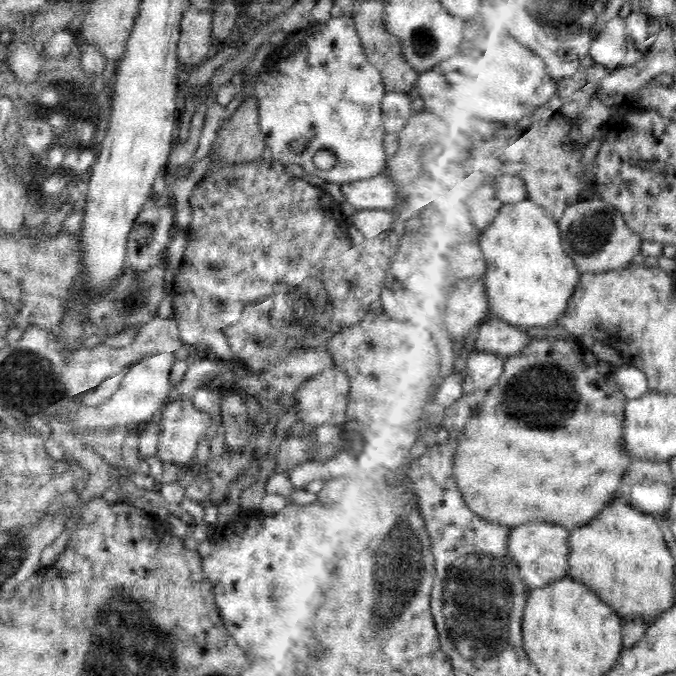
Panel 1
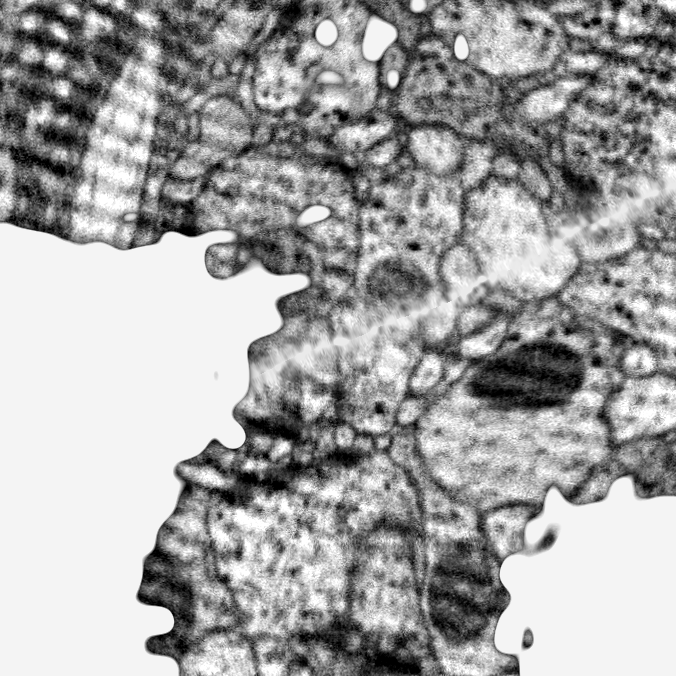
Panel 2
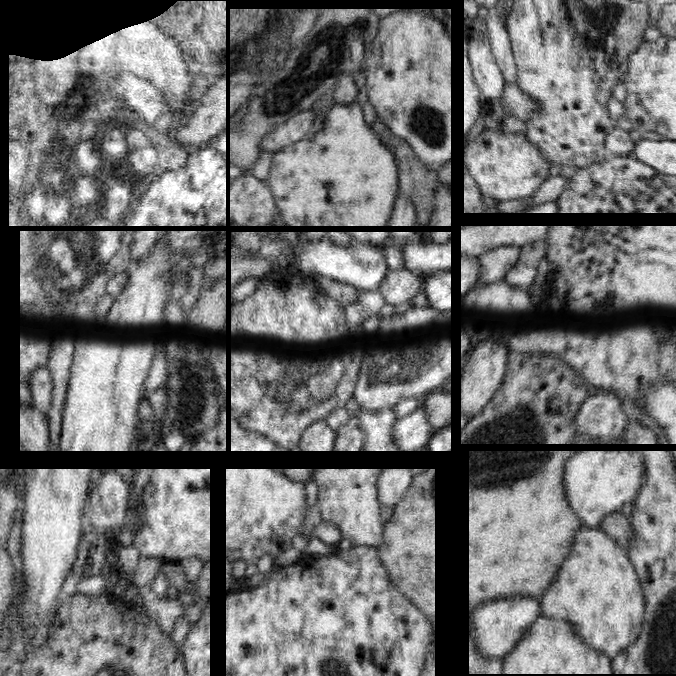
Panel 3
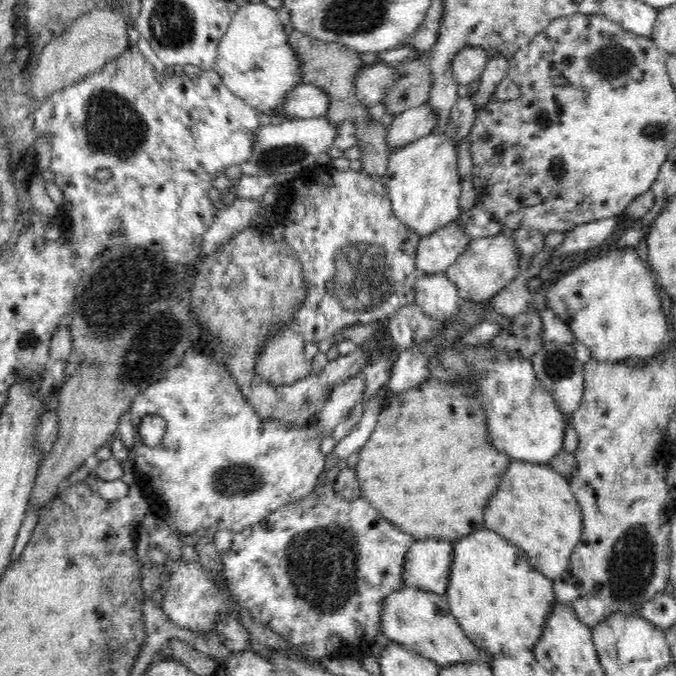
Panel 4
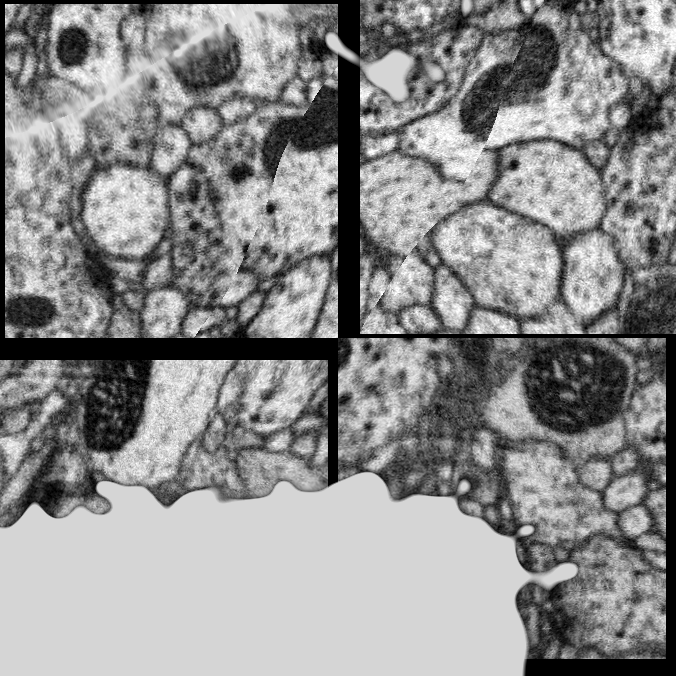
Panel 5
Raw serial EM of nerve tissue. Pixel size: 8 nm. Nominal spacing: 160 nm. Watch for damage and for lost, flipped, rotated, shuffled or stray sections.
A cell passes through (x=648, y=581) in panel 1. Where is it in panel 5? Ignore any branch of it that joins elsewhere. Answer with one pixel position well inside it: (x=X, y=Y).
(x=543, y=181)

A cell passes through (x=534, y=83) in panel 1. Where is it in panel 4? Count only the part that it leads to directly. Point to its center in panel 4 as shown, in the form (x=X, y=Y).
(x=471, y=62)

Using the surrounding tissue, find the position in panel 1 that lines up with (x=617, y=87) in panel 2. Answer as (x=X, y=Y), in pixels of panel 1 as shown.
(x=630, y=98)

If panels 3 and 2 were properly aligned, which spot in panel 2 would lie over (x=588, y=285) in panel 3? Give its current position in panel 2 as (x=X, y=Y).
(x=593, y=189)

